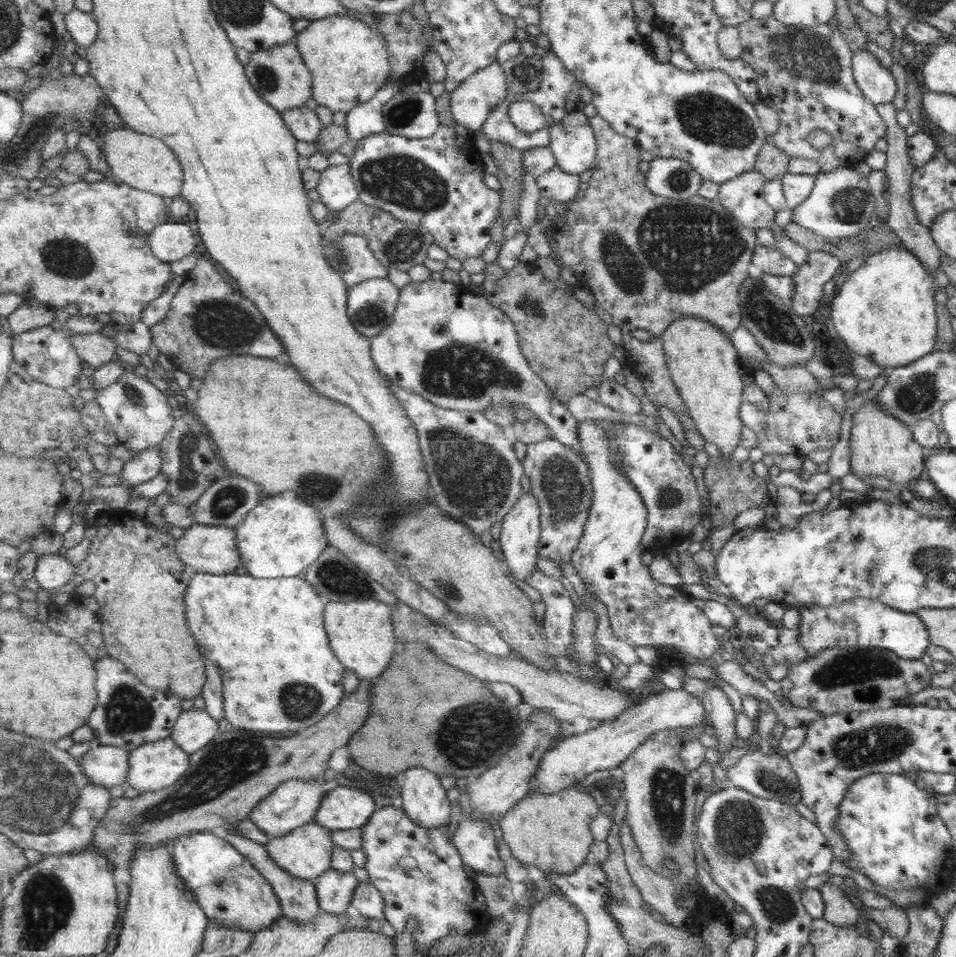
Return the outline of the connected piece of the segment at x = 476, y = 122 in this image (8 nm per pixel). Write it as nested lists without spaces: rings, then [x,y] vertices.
[[[495,62],[477,71],[452,92],[451,110],[456,123],[468,132],[482,131],[491,112],[509,93],[502,64]]]

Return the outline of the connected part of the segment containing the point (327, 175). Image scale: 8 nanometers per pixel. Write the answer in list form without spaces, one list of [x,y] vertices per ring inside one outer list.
[[[350,163],[330,165],[321,174],[316,191],[320,195],[319,200],[333,211],[344,211],[360,199],[352,170]]]

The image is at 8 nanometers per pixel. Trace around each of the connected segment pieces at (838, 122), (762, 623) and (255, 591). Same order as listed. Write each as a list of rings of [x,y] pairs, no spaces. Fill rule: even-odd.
[[[769,15],[769,17],[766,17],[765,19],[755,19],[749,17],[741,24],[738,24],[737,30],[738,39],[740,40],[741,45],[741,54],[739,55],[739,59],[752,66],[753,70],[756,72],[755,79],[757,88],[759,88],[760,102],[769,106],[769,108],[771,108],[777,116],[779,129],[775,131],[775,134],[767,137],[768,142],[772,146],[775,146],[775,148],[781,150],[781,152],[783,152],[788,158],[802,157],[805,159],[815,160],[815,163],[817,163],[821,173],[831,172],[831,170],[837,167],[854,169],[859,162],[863,162],[865,156],[867,156],[867,154],[874,149],[875,142],[881,138],[884,138],[885,124],[883,124],[881,118],[879,117],[879,113],[876,112],[874,104],[871,104],[869,100],[862,95],[862,92],[854,83],[852,68],[850,67],[852,52],[849,51],[842,34],[839,33],[837,29],[831,29],[827,23],[812,26],[811,28],[804,28],[804,30],[796,30],[796,28],[791,28],[790,26],[781,24],[778,20],[775,20],[772,15]],[[815,129],[823,130],[831,137],[830,144],[826,148],[823,148],[823,150],[815,150],[815,148],[812,148],[807,143],[807,140],[805,140],[809,132]]]
[[[727,602],[727,610],[735,617],[735,639],[754,638],[767,643],[769,647],[779,646],[778,628],[775,625],[735,602]]]
[[[193,573],[189,581],[189,590],[185,596],[187,604],[187,618],[189,629],[193,632],[198,646],[205,648],[207,659],[217,662],[221,672],[223,672],[223,684],[225,684],[224,701],[226,720],[233,724],[233,728],[247,728],[253,732],[293,732],[302,733],[304,730],[320,723],[321,720],[333,712],[336,706],[346,696],[343,691],[343,676],[345,676],[345,665],[337,659],[337,654],[333,652],[330,644],[327,629],[325,629],[325,610],[327,603],[320,593],[303,576],[282,579],[257,578],[251,575],[241,574],[211,574]]]

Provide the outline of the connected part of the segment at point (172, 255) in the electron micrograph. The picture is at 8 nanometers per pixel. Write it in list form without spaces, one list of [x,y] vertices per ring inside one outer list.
[[[163,223],[148,236],[149,245],[157,258],[172,263],[192,256],[197,248],[195,232],[187,223]]]

